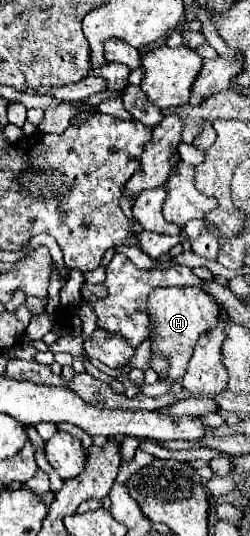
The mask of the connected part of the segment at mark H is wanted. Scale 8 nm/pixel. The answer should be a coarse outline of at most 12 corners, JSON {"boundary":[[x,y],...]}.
{"boundary":[[159,287],[153,353],[179,381],[219,305],[199,287]]}

